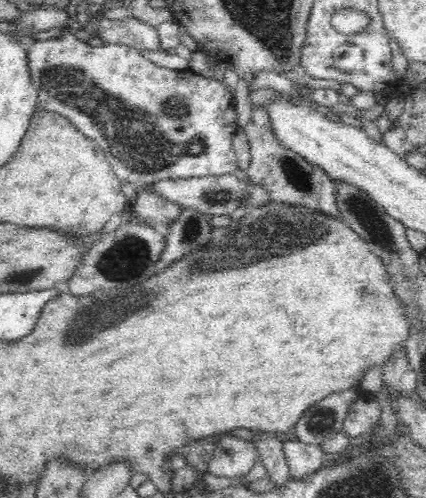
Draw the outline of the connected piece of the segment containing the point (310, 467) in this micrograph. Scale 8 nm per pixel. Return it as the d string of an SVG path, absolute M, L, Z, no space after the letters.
M283 439L290 478L303 479L316 472L327 457L319 444Z

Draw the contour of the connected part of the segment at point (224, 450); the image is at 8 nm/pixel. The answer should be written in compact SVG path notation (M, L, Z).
M226 432L216 439L208 471L216 476L233 479L248 474L258 459L259 450L252 441Z

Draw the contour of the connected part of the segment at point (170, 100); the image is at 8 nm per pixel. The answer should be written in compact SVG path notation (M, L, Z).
M65 32L61 39L50 38L34 41L28 53L28 67L30 67L31 81L38 93L39 109L46 109L50 112L60 114L68 118L82 134L92 138L98 144L98 150L105 154L106 160L111 164L112 170L120 181L147 184L177 180L180 178L196 178L206 176L222 176L234 174L238 168L238 157L233 150L233 139L239 129L239 117L235 109L235 96L228 90L223 80L216 80L214 77L206 78L196 74L192 69L174 70L162 68L151 60L144 58L137 48L116 43L84 42L78 39L73 33Z

